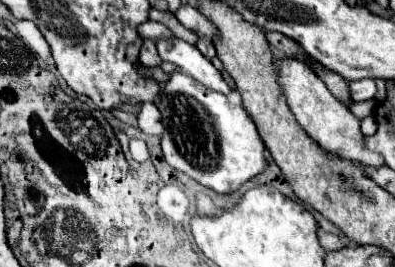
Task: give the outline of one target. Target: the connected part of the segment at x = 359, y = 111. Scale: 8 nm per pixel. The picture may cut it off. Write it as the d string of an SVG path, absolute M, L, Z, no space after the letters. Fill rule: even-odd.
M369 99L369 101L365 101L365 103L355 103L351 111L353 111L355 117L363 119L363 117L367 117L367 115L373 115L373 111L375 111L377 105L379 105L377 99Z

